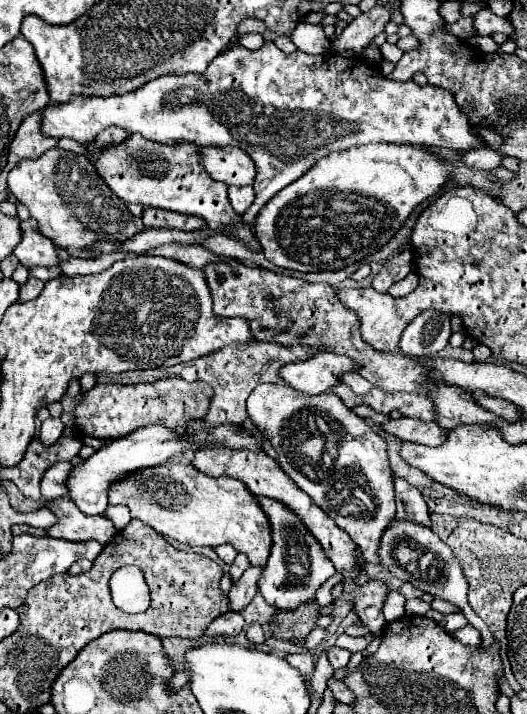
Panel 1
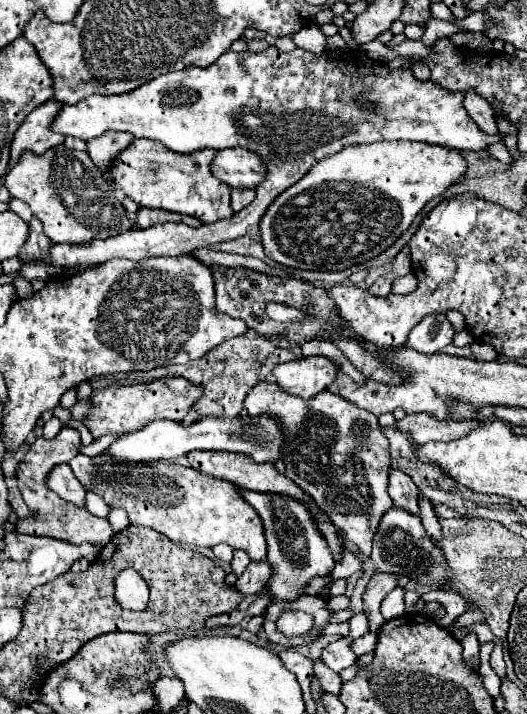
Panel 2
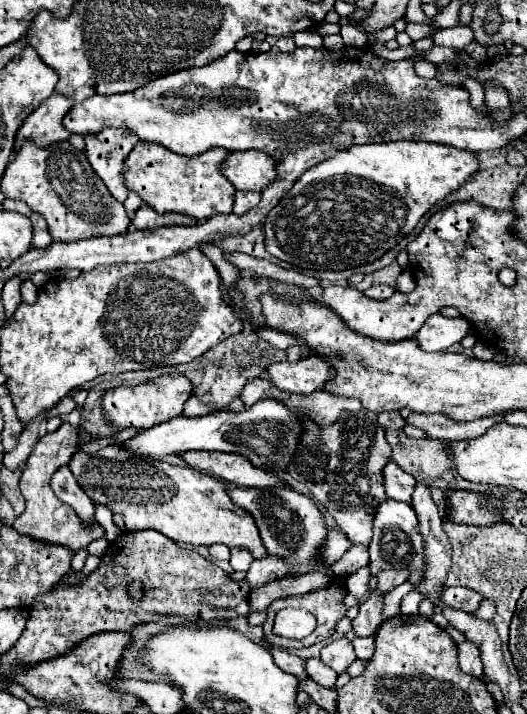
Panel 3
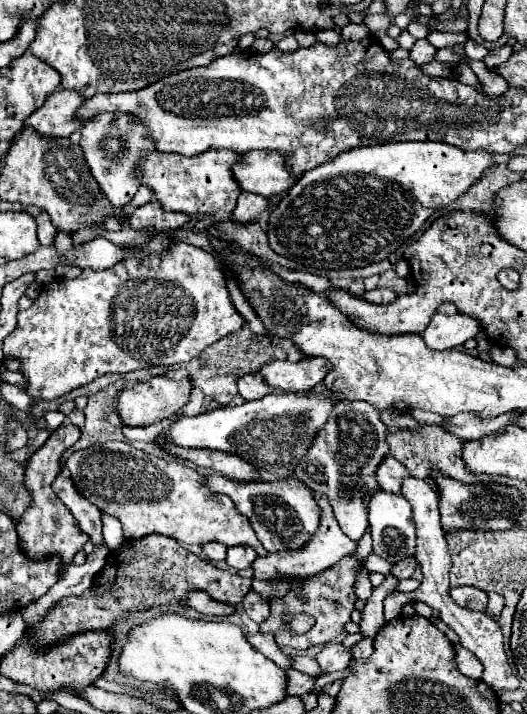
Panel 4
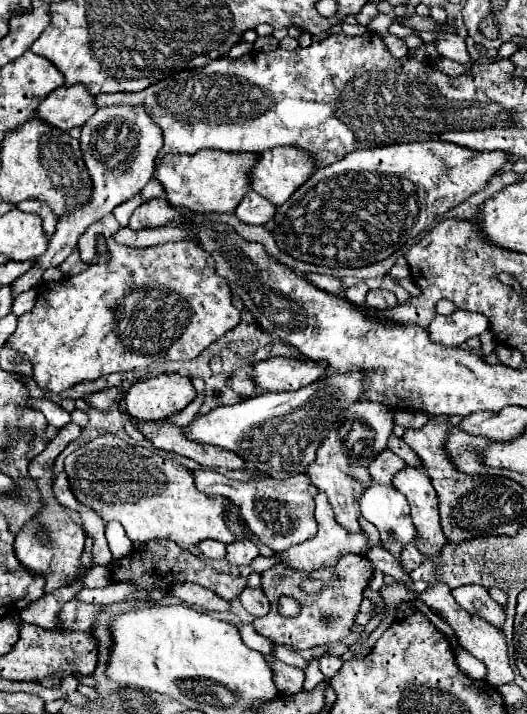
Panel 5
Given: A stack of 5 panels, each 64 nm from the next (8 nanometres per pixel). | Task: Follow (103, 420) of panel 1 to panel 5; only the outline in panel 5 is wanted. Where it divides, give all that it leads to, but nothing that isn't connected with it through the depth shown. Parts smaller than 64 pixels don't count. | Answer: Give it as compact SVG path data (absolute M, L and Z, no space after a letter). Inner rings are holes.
M160 374L136 382L124 396L124 408L138 420L164 420L184 410L195 397L188 376Z

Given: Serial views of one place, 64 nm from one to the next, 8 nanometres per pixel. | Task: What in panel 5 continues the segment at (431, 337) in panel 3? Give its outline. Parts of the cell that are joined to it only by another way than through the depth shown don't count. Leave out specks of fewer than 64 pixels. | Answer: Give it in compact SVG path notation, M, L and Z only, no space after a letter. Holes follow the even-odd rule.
M456 310L448 316L436 316L428 326L432 338L446 346L462 346L468 338L480 336L490 328L488 318L478 312Z

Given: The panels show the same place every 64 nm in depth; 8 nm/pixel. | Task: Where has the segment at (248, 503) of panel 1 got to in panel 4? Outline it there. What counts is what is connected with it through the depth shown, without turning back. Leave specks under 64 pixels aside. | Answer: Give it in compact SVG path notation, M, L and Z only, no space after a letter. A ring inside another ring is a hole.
M104 442L72 452L66 466L76 490L96 504L100 512L118 518L126 538L140 540L150 534L162 534L180 544L248 544L258 556L268 556L268 550L260 544L248 520L236 512L232 500L204 488L204 476L182 462L168 462L128 442Z

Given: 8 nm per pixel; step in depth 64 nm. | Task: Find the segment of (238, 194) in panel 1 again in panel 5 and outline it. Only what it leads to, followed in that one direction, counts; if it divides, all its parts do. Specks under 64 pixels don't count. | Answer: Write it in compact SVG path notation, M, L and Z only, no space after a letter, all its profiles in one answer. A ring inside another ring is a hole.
M248 192L236 208L236 216L242 222L254 224L254 226L264 226L274 218L274 214L276 214L276 206L264 200L264 196L260 196L258 192Z

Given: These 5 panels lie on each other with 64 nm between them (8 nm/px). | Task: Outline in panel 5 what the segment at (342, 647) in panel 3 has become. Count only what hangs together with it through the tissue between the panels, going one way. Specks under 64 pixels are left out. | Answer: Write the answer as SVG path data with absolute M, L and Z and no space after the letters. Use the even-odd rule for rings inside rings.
M322 656L320 658L320 670L324 676L334 676L342 668L342 660L338 656Z

